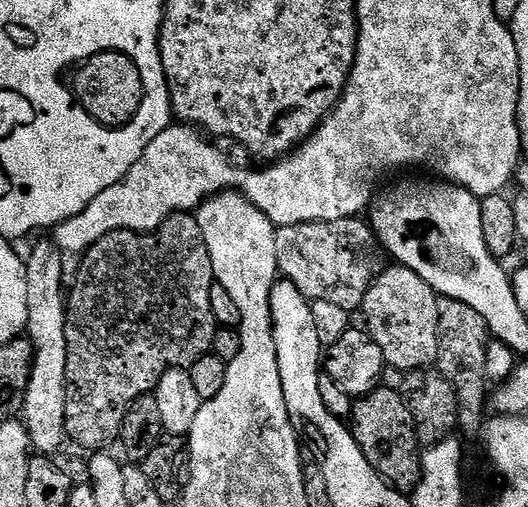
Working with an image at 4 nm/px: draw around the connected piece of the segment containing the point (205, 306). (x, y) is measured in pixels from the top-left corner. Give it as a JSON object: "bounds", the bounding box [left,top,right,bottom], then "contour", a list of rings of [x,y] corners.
{"bounds":[66,212,218,454],"contour":[[[177,212],[176,215],[171,216],[162,222],[160,228],[155,228],[152,232],[108,232],[106,238],[102,238],[96,244],[90,245],[88,251],[83,253],[82,259],[84,260],[80,264],[80,269],[76,272],[76,285],[71,285],[70,291],[66,296],[66,311],[68,317],[66,318],[66,436],[69,441],[72,440],[80,448],[89,448],[89,453],[95,454],[111,449],[111,444],[114,445],[120,439],[120,431],[122,430],[123,419],[126,418],[127,411],[130,410],[131,404],[136,399],[140,399],[143,396],[155,393],[158,382],[163,376],[172,368],[183,368],[185,370],[191,368],[194,362],[198,362],[198,358],[209,355],[212,351],[212,343],[214,342],[214,334],[218,327],[216,319],[214,318],[214,310],[210,310],[210,290],[214,283],[214,277],[212,275],[212,263],[210,262],[210,250],[206,250],[206,238],[202,238],[202,226],[198,226],[195,215],[187,212]]]}

